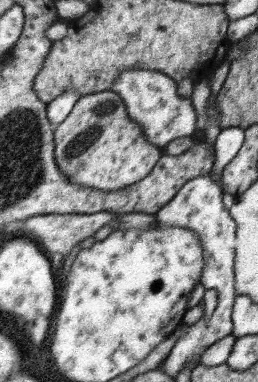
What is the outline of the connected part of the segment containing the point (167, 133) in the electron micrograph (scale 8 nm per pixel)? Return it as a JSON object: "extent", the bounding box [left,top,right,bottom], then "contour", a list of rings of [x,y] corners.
{"extent":[109,69,197,149],"contour":[[[125,69],[115,77],[109,91],[116,92],[125,103],[131,119],[143,127],[147,141],[164,149],[171,141],[189,137],[197,128],[197,112],[191,98],[181,97],[177,93],[178,84],[161,71],[149,69]]]}

